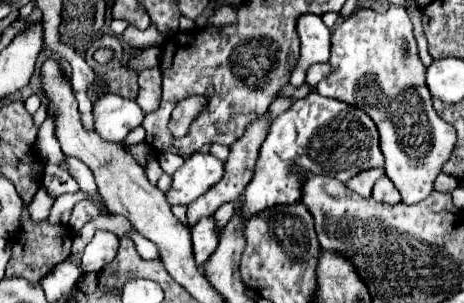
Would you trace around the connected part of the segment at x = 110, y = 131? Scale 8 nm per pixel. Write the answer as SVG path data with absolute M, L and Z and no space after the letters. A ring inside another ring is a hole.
M108 94L94 104L94 130L106 140L122 142L130 130L142 126L144 116L136 102Z

